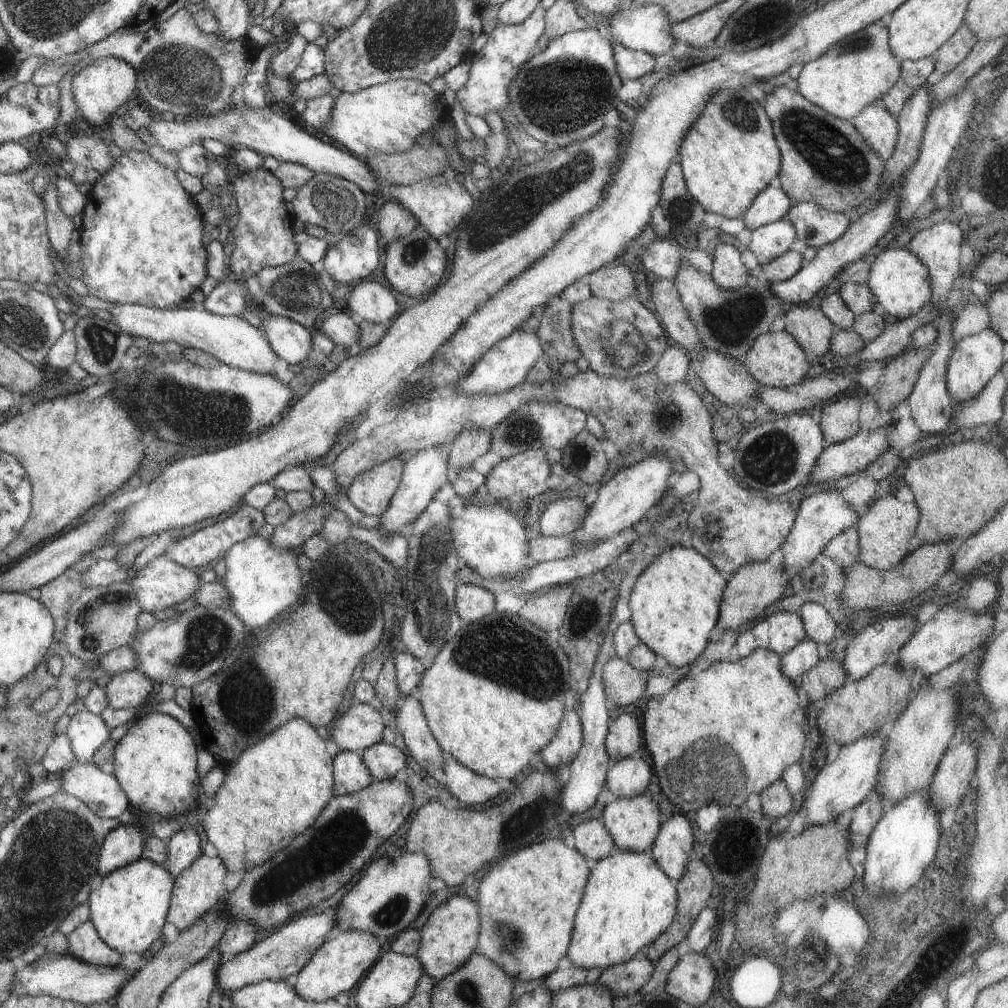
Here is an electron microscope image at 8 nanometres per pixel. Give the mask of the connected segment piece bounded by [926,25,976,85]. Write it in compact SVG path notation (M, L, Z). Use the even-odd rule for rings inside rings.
M962 25L942 46L932 55L933 71L926 79L935 85L947 72L950 72L963 61L967 52L973 48L976 39L967 26Z

